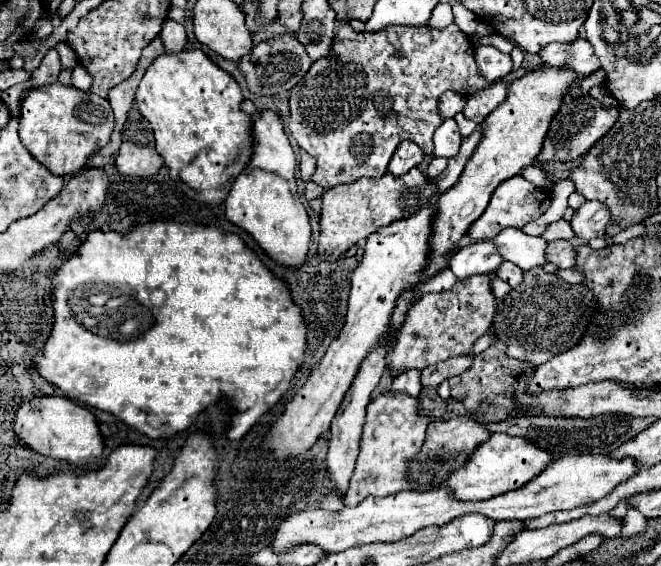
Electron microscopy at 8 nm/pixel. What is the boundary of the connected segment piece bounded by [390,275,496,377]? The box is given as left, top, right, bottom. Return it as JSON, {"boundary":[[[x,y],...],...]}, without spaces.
{"boundary":[[[474,275],[456,281],[450,291],[422,295],[422,299],[410,307],[406,321],[398,331],[390,359],[392,377],[398,377],[408,369],[424,369],[448,361],[450,357],[466,355],[476,339],[488,331],[488,323],[492,323],[492,315],[496,313],[496,297],[490,289],[492,277],[494,275]]]}

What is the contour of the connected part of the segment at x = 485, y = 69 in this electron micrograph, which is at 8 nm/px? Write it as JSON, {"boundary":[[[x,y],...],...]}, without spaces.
{"boundary":[[[492,45],[476,47],[476,63],[480,67],[480,73],[488,81],[502,79],[504,75],[508,75],[512,71],[512,57],[502,53],[502,51],[498,51]]]}

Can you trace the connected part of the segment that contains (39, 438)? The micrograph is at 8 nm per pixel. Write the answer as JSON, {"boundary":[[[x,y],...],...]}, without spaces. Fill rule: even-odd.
{"boundary":[[[34,397],[32,401],[22,403],[14,417],[14,433],[30,449],[74,465],[102,455],[102,437],[94,415],[84,405],[78,405],[66,397]]]}

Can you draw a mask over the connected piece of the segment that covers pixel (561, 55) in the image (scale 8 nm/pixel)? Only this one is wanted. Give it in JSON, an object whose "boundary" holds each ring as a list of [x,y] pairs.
{"boundary":[[[578,37],[570,45],[550,43],[538,55],[544,65],[570,65],[580,75],[590,75],[600,69],[600,59],[594,55],[592,45],[584,37]]]}

